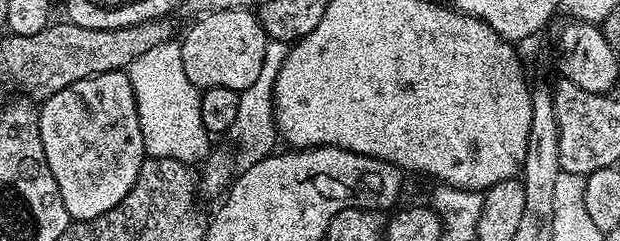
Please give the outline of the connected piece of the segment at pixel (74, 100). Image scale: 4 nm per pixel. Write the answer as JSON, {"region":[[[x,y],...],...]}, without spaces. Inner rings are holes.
{"region":[[[126,71],[100,73],[96,77],[88,77],[87,79],[76,81],[72,85],[68,85],[68,89],[60,89],[60,93],[48,97],[41,104],[38,113],[38,124],[40,125],[40,141],[44,141],[44,157],[48,157],[48,169],[52,169],[52,177],[56,177],[56,185],[60,189],[60,197],[64,197],[64,209],[68,209],[71,220],[95,219],[104,213],[108,213],[108,209],[120,205],[120,201],[124,201],[124,197],[132,189],[132,185],[140,173],[140,165],[143,159],[147,158],[147,153],[144,149],[144,137],[140,133],[140,117],[136,113],[136,97],[132,93],[130,77]]]}

